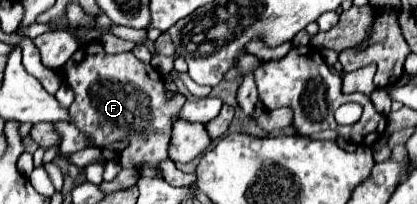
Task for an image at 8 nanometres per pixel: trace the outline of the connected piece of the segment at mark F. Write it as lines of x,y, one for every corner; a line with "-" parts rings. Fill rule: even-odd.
101,42
79,46
61,70
65,70
65,80
75,92
75,100
69,106
69,114
73,114
71,120
89,136
89,146
107,148
115,142
127,142
119,152
121,166
137,172
151,168
155,178
161,178
159,164
169,158
173,122
185,104
185,96
175,94
169,98
163,76
151,64
135,58
133,52
107,54
-
123,132
125,136
117,136

